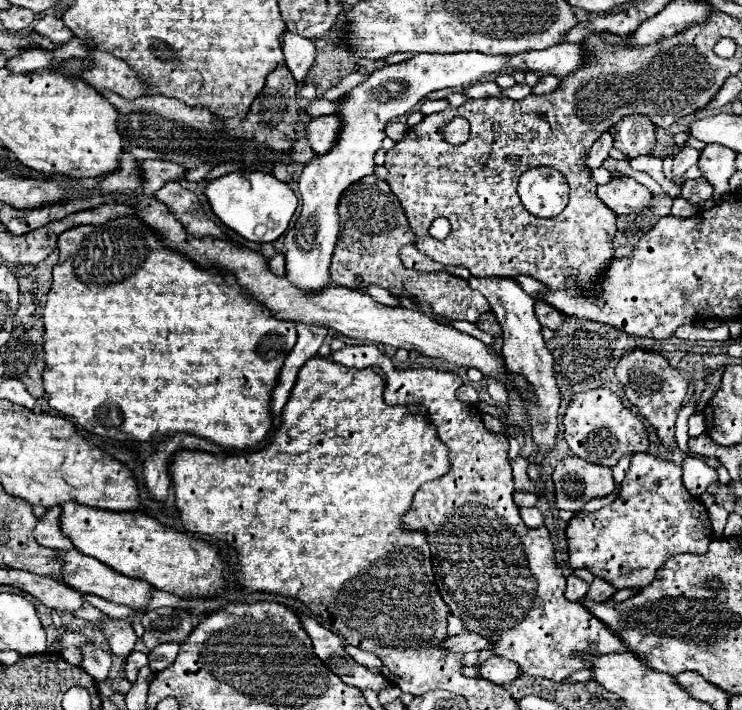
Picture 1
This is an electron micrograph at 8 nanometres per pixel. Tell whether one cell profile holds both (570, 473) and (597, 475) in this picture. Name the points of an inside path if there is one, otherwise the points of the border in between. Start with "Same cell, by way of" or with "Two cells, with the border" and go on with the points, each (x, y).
Same cell, by way of (572, 469)

